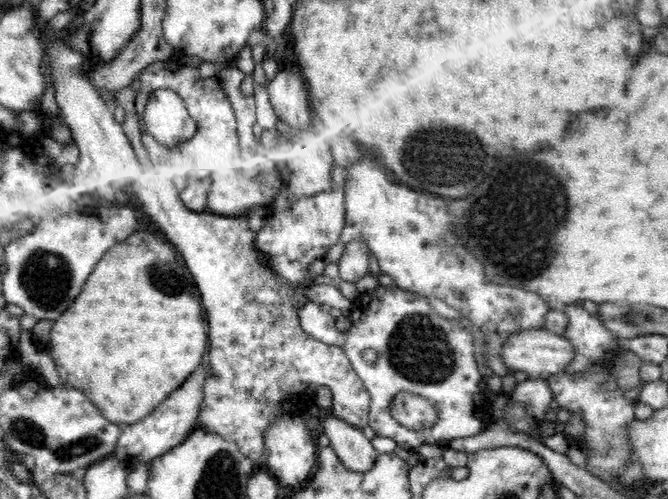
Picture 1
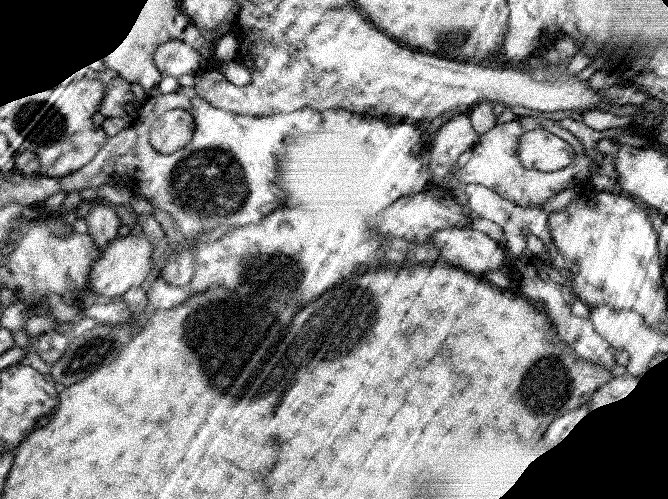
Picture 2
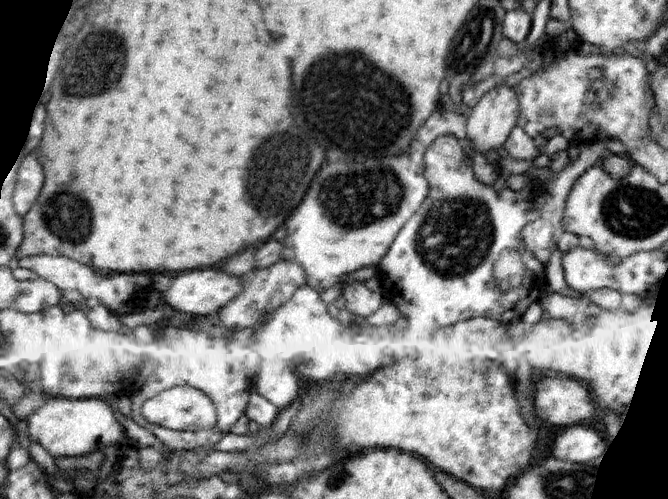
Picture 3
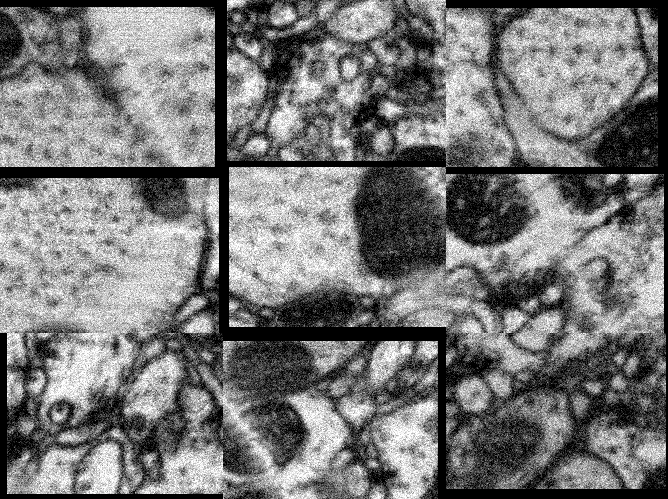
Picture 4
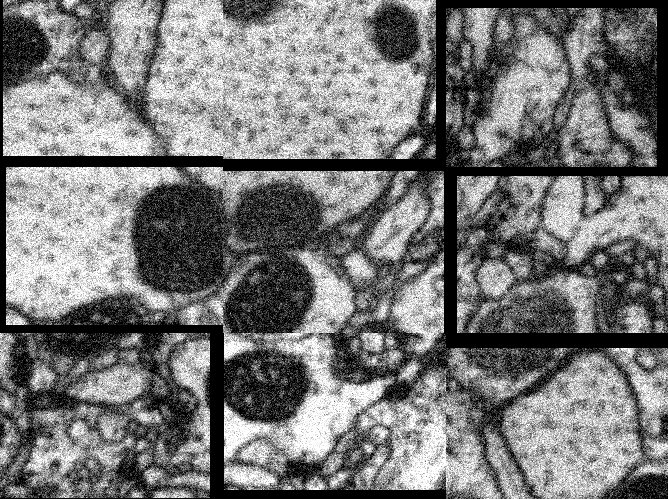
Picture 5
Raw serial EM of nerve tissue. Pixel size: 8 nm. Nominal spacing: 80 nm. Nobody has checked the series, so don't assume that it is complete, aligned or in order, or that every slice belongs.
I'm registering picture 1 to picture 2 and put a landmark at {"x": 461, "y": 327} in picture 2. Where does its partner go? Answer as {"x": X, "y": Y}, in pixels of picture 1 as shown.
{"x": 354, "y": 73}

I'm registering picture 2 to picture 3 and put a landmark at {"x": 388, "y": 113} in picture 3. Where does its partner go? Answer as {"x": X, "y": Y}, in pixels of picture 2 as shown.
{"x": 207, "y": 332}

